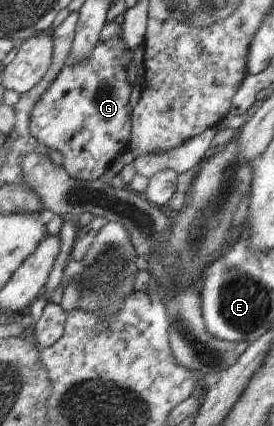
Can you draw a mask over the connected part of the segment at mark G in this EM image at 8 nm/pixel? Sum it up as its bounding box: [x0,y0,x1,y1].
[29,20,133,181]

